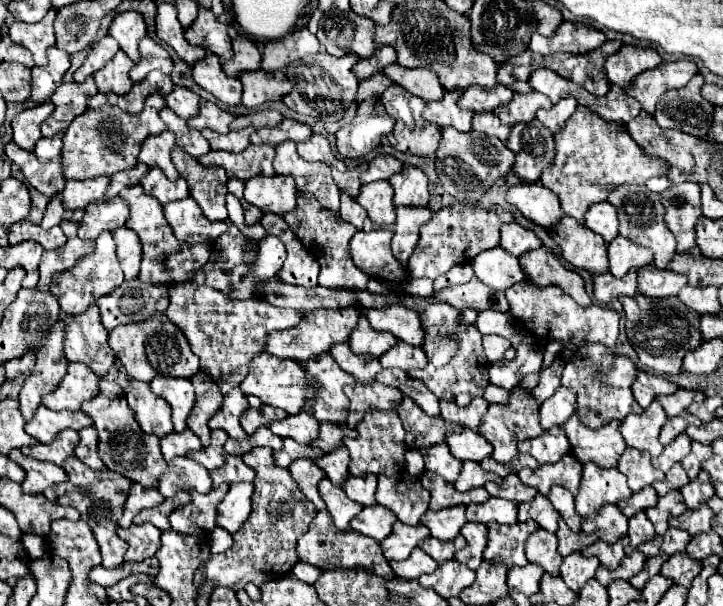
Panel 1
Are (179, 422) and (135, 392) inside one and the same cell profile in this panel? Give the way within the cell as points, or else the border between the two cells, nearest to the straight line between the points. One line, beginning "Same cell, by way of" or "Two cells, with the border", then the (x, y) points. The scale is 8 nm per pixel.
Two cells, with the border (149, 383), (152, 392), (168, 402), (171, 408), (173, 431)

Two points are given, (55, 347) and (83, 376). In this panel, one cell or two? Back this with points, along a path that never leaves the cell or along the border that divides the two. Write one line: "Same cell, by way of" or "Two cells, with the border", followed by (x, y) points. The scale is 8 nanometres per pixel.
Two cells, with the border (41, 405), (43, 397), (50, 395), (58, 388), (58, 384), (68, 373), (69, 363)

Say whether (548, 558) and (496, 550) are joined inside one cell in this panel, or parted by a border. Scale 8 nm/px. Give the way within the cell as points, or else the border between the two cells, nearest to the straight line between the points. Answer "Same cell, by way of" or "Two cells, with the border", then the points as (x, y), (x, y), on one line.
Two cells, with the border (529, 563), (528, 559), (526, 558), (525, 545), (527, 544), (528, 538), (532, 534), (534, 534), (534, 532), (539, 531), (541, 527)

